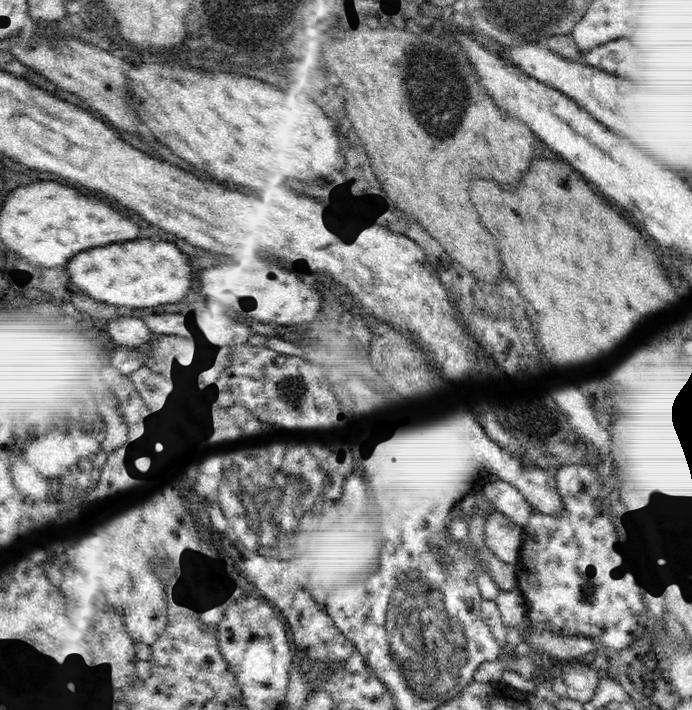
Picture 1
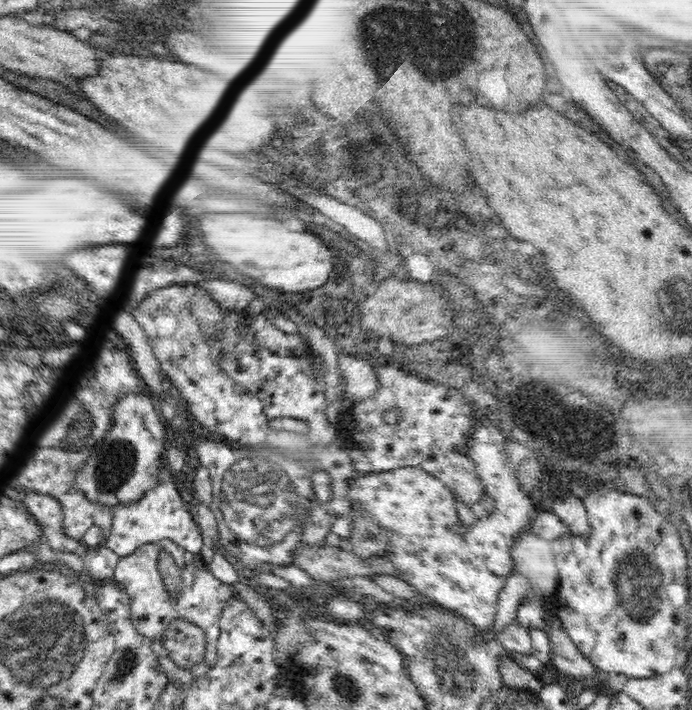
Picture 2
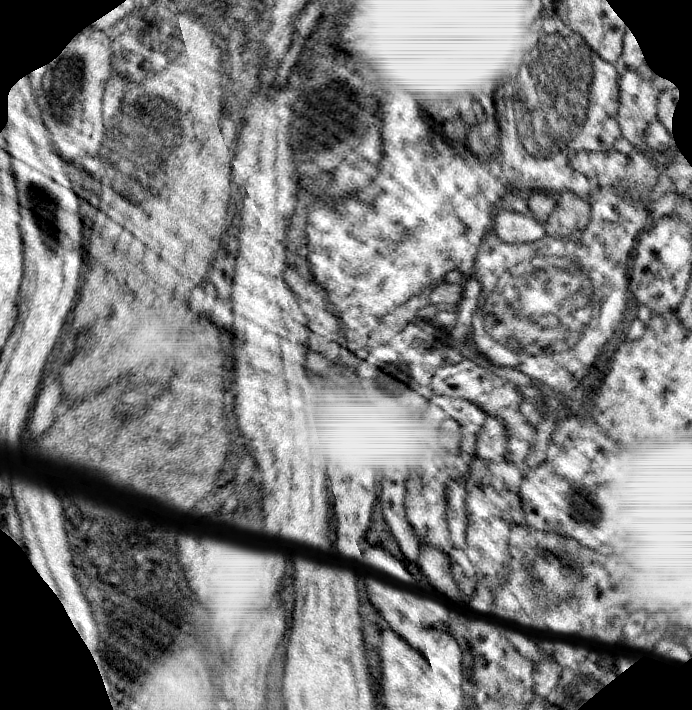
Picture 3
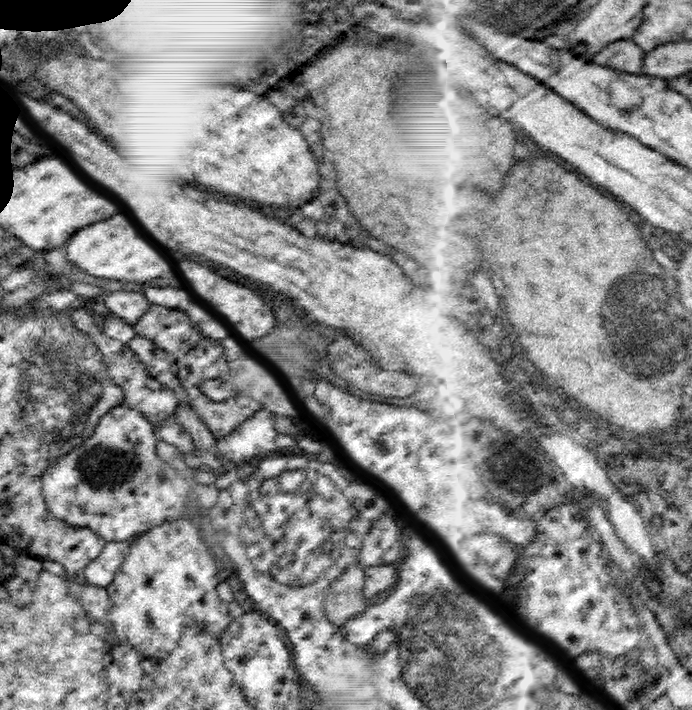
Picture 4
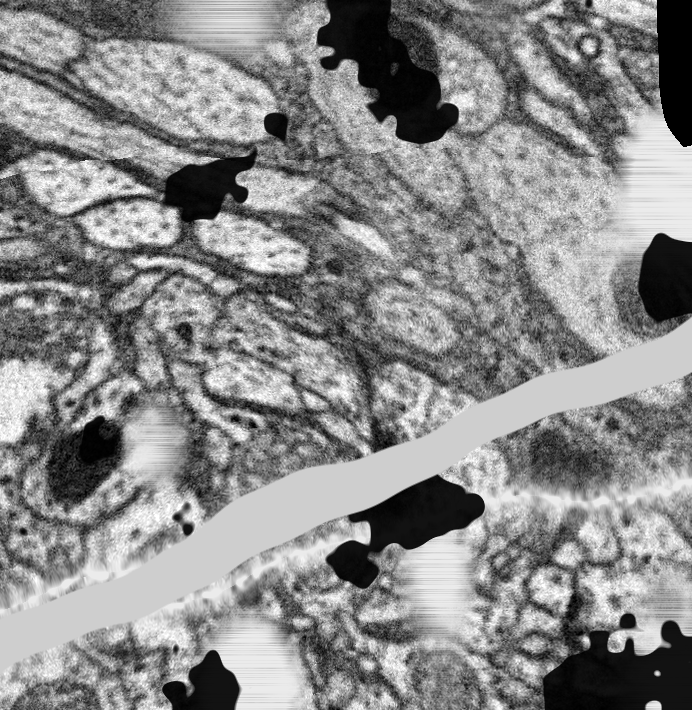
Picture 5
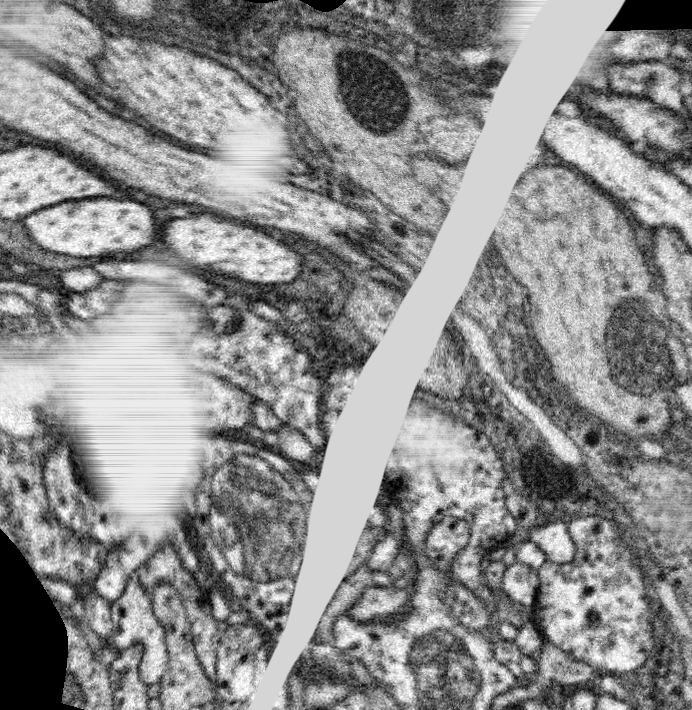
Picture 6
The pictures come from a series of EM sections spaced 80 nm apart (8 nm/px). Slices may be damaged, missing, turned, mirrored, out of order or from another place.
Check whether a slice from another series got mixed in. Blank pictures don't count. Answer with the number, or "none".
none

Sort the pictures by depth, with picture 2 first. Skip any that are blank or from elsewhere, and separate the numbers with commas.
2, 5, 6, 1, 4, 3

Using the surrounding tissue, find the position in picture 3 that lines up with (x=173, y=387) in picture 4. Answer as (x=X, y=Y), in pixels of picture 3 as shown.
(x=465, y=467)

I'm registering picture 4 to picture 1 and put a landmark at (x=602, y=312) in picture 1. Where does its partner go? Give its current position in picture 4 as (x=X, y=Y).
(x=577, y=278)

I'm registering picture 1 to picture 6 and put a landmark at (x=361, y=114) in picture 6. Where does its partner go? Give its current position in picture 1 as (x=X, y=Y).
(x=420, y=111)

